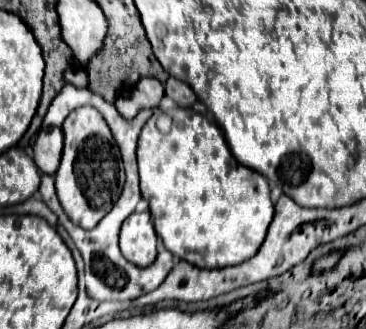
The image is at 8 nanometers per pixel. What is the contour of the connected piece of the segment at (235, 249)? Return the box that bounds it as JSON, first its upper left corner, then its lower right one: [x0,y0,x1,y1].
[137,107,273,267]

